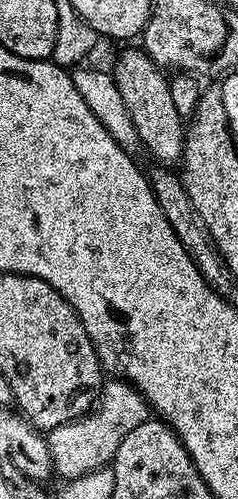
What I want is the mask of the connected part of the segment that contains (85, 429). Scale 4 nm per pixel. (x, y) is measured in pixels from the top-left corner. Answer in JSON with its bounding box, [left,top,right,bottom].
[45,377,148,481]

